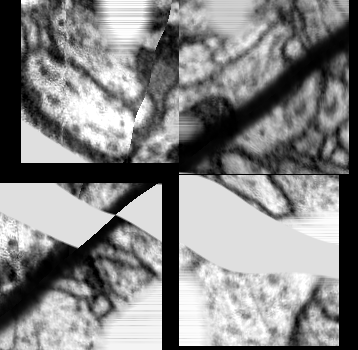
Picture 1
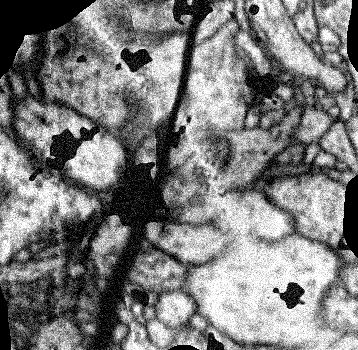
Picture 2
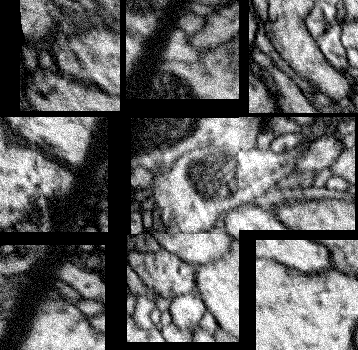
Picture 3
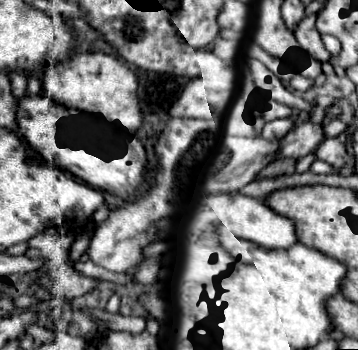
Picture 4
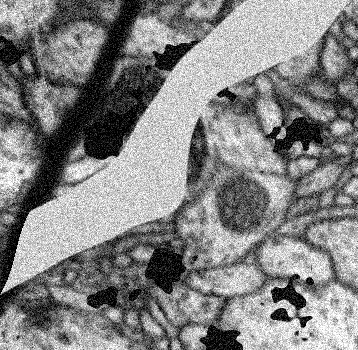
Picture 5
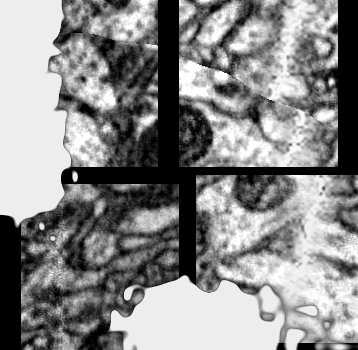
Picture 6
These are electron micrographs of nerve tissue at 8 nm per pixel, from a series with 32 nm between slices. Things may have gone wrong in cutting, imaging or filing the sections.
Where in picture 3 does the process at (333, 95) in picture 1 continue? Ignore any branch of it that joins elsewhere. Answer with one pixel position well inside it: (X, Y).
(323, 152)

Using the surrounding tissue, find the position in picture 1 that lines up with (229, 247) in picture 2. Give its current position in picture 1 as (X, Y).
(203, 267)

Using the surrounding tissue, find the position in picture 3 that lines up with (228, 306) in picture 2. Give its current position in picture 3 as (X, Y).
(232, 307)

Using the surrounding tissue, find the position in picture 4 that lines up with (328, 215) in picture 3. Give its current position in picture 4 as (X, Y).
(313, 198)

